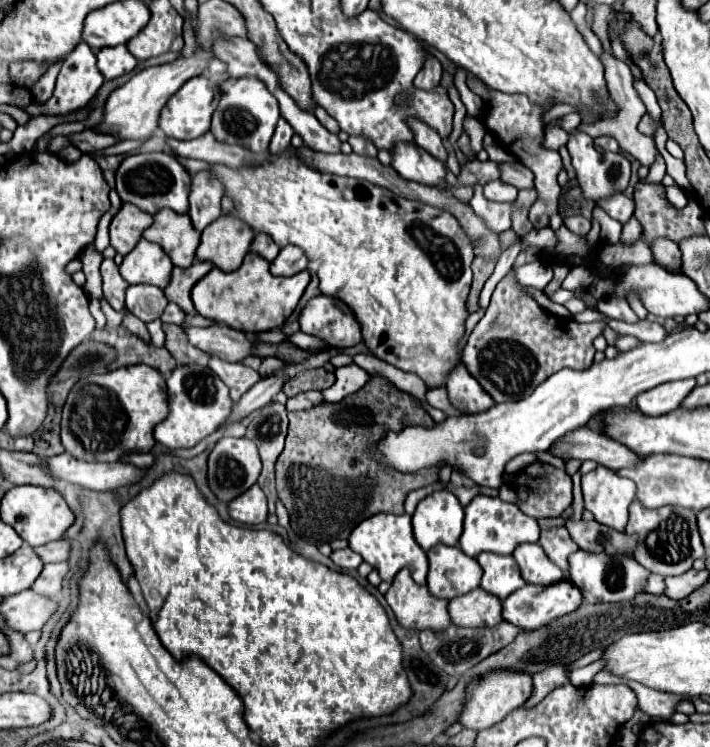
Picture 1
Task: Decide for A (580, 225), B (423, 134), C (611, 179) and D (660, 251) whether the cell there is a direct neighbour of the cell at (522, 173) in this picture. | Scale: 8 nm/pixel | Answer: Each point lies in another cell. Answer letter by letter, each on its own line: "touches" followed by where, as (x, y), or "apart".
A: apart
B: apart
C: apart
D: apart

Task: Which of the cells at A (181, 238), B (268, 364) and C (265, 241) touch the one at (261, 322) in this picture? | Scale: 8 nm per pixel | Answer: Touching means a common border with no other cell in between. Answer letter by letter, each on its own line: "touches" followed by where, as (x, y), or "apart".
A: apart
B: apart
C: touches (260, 255)

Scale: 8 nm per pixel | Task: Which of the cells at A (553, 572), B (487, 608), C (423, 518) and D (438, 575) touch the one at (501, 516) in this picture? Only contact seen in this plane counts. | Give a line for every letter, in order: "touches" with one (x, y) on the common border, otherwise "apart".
A: touches (523, 543)
B: apart
C: touches (462, 526)
D: touches (464, 552)

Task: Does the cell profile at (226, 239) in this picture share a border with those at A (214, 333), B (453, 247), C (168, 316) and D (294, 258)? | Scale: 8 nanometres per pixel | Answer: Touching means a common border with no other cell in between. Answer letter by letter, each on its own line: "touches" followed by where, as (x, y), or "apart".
A: apart
B: touches (244, 221)
C: apart
D: apart

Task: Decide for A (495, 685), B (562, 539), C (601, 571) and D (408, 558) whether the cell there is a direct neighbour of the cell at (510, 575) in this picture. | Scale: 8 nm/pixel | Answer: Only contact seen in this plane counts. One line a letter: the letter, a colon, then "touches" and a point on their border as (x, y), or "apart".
A: apart
B: apart
C: apart
D: apart

